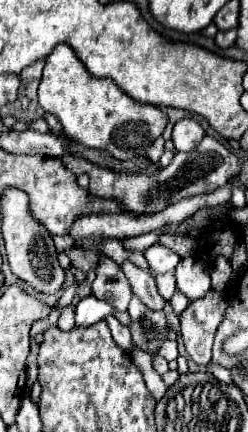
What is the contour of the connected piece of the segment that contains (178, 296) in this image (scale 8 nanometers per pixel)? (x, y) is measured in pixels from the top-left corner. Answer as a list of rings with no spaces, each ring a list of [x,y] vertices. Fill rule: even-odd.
[[[176,290],[176,294],[172,296],[172,300],[170,300],[170,304],[172,304],[172,308],[174,308],[174,314],[176,314],[178,318],[180,318],[180,316],[182,316],[182,312],[186,310],[186,306],[188,306],[188,302],[190,302],[190,300],[188,300],[188,298],[186,298],[186,296],[182,294],[182,292],[178,292],[178,290]]]

